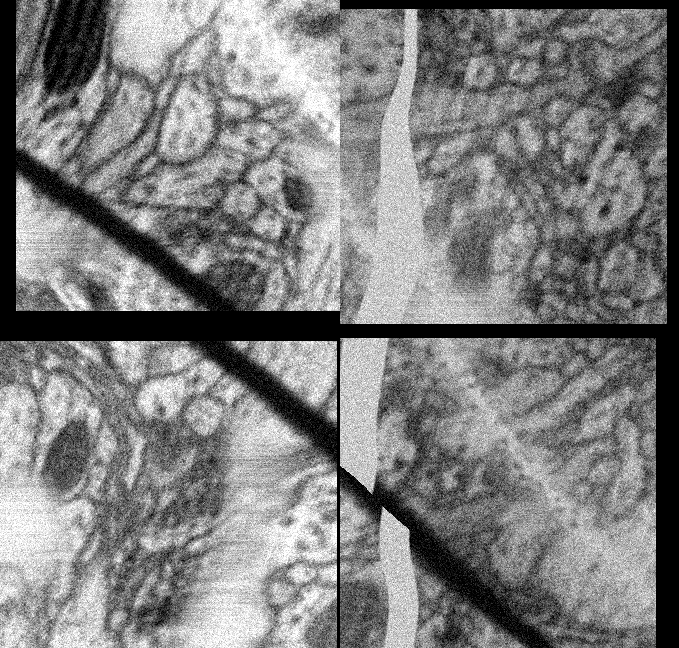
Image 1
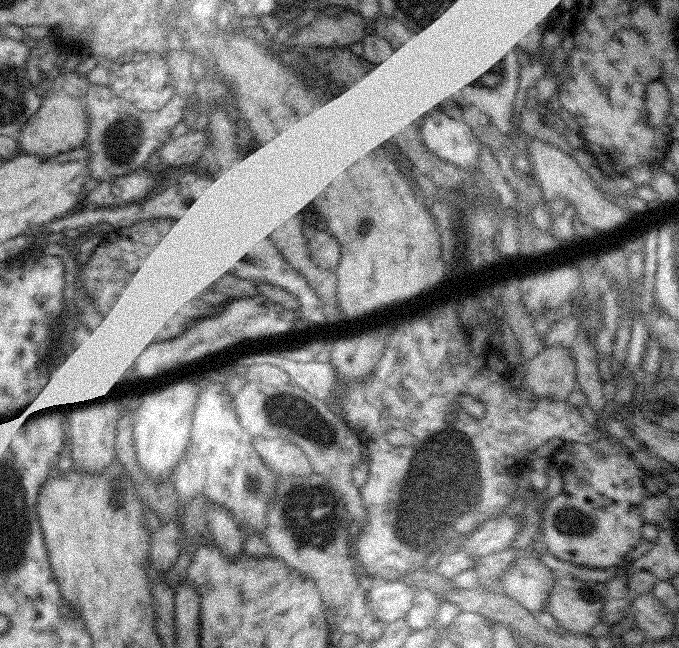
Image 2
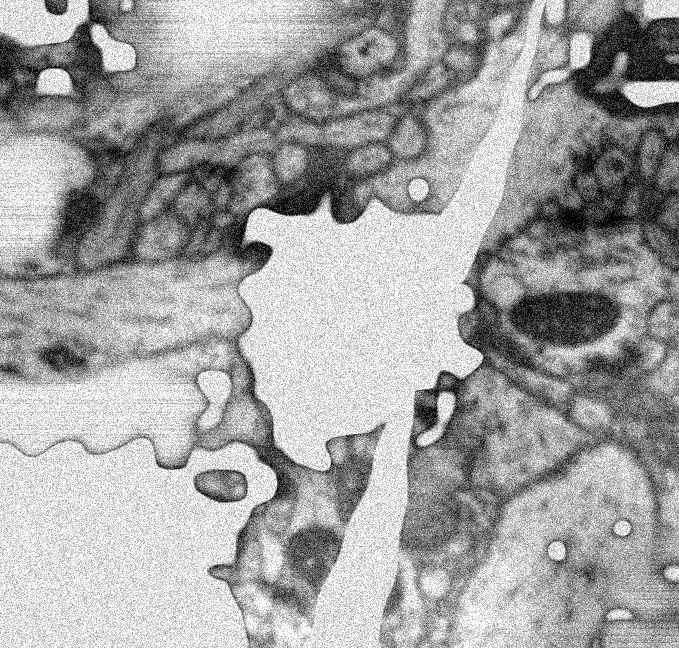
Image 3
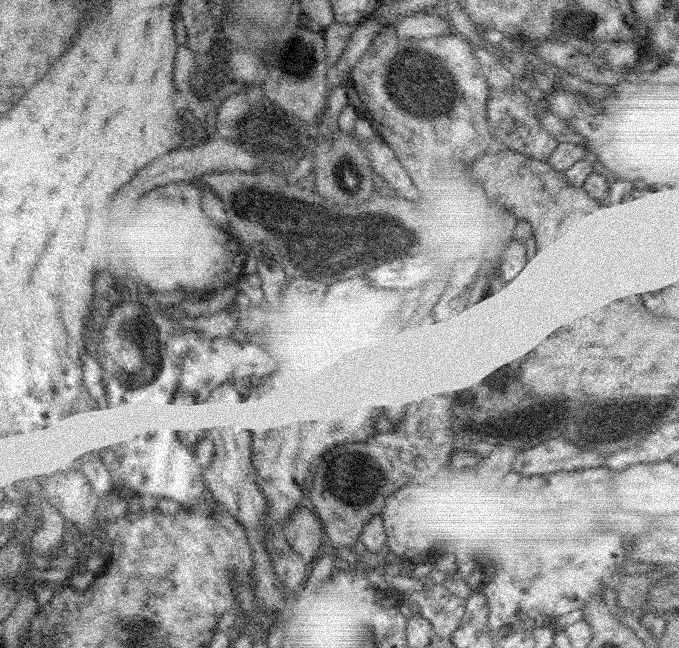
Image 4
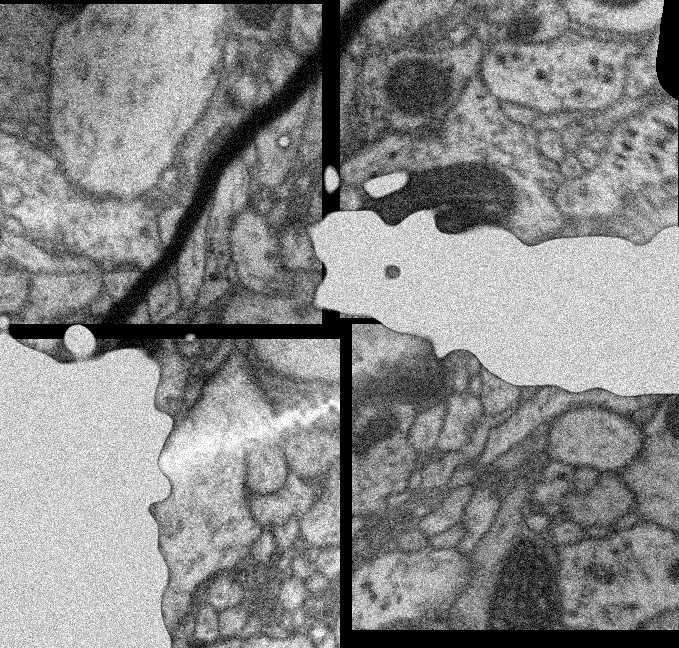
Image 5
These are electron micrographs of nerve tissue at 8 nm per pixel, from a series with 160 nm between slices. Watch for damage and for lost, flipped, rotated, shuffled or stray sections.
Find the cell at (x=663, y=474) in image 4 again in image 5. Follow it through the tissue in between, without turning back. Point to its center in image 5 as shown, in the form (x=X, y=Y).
(x=586, y=437)

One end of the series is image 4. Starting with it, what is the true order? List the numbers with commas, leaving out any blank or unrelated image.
4, 3, 5, 1, 2

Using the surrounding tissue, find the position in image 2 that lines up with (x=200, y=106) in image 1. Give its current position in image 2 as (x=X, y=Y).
(x=165, y=486)

